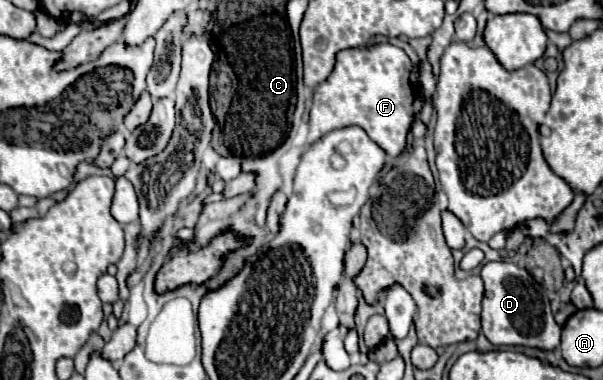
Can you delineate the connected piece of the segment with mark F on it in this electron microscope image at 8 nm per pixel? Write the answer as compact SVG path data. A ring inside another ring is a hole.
M382 42L340 50L340 54L336 54L332 74L314 90L308 120L308 144L320 140L332 130L360 126L388 156L396 158L406 148L408 130L420 114L422 104L418 70L402 48Z

